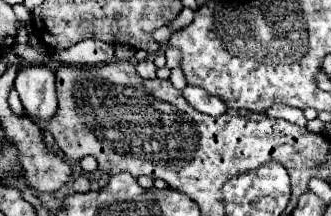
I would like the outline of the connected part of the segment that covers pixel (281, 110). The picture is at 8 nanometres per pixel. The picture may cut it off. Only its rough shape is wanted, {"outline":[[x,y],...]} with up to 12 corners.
{"outline":[[273,105],[269,117],[281,117],[301,125],[303,111],[287,105]]}

